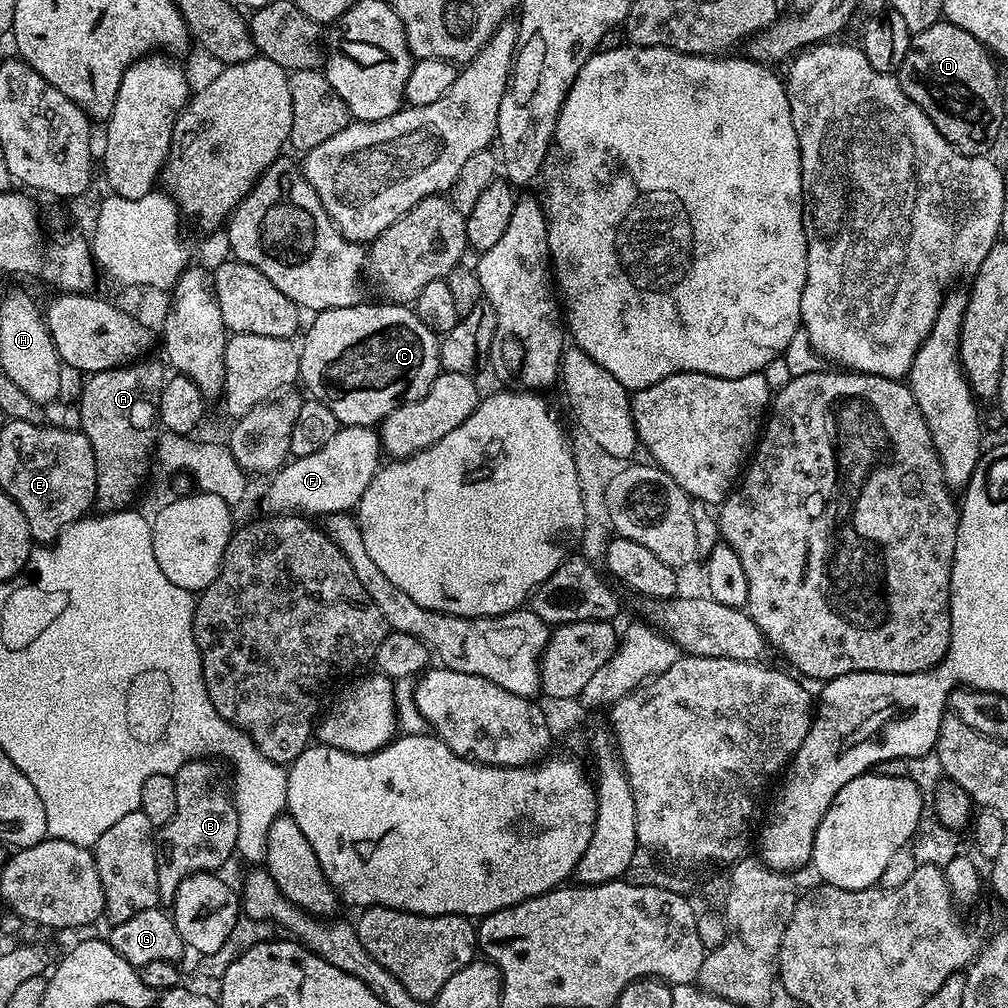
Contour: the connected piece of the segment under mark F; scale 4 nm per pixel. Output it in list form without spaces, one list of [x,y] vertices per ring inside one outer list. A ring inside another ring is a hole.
[[[343,425],[315,454],[295,457],[271,477],[264,500],[272,514],[332,515],[353,511],[382,464],[379,433],[370,426]]]

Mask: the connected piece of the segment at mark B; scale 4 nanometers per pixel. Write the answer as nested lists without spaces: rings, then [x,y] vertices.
[[[201,758],[186,762],[174,774],[178,790],[178,810],[165,828],[156,836],[156,865],[158,866],[158,894],[161,901],[170,902],[176,897],[178,886],[188,876],[199,872],[215,873],[236,852],[238,814],[235,812],[233,797],[230,795],[230,780],[226,768],[219,759]]]

